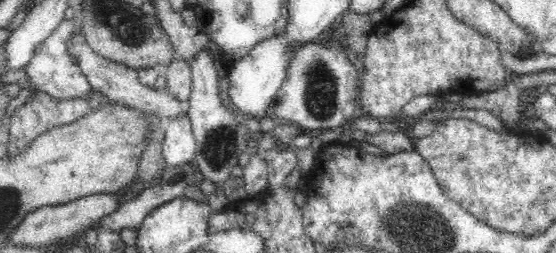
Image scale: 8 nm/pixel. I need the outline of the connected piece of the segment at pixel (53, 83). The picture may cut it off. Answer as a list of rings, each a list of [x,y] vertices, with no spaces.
[[[70,20],[62,21],[34,49],[34,57],[28,62],[24,70],[31,80],[31,83],[35,86],[36,91],[46,93],[47,95],[55,97],[55,99],[64,99],[65,101],[79,99],[88,102],[88,104],[92,104],[95,101],[95,97],[97,97],[98,91],[94,90],[88,84],[88,80],[82,74],[78,63],[74,64],[73,59],[70,59],[70,55],[66,53],[66,40],[72,28],[74,28],[74,22],[70,22]]]

